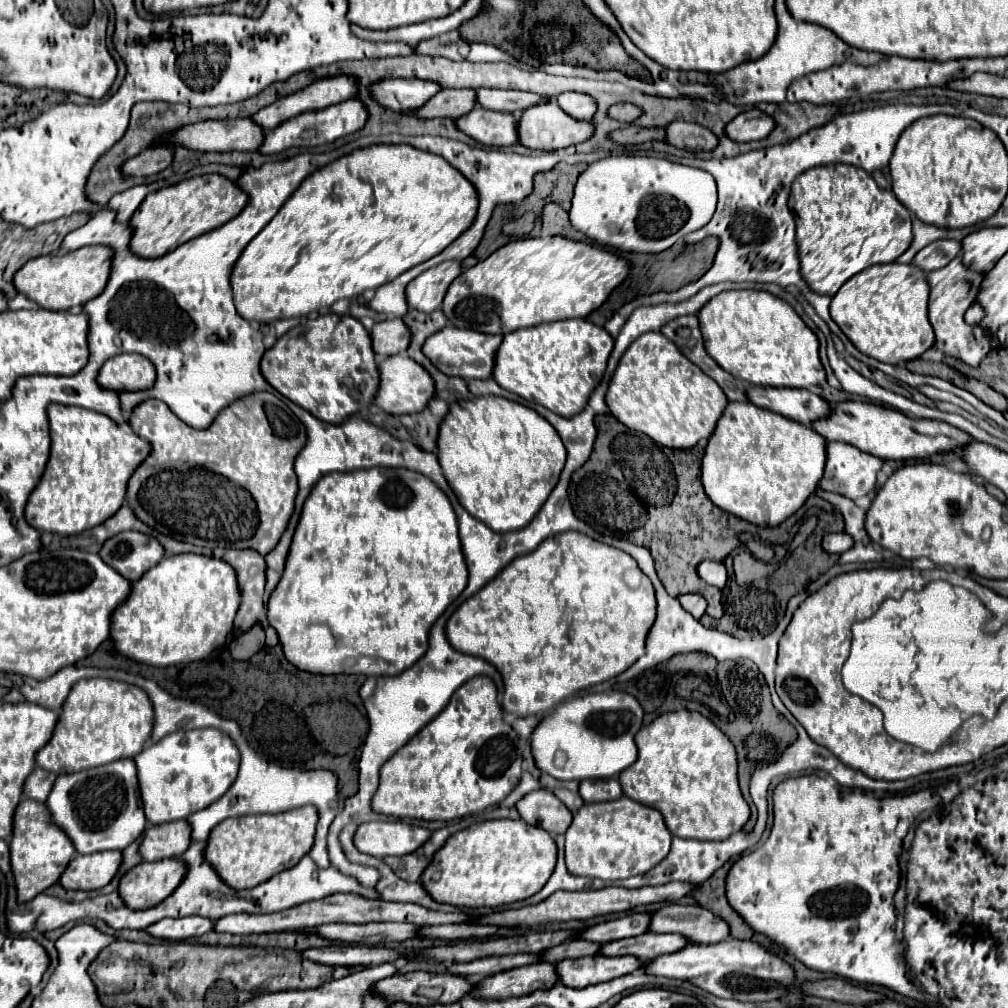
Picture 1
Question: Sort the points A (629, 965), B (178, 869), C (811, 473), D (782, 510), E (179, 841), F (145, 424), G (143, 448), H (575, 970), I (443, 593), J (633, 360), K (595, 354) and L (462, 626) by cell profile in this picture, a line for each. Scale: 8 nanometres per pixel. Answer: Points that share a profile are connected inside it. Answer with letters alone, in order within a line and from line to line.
A H
B
C D
E
F
G
I
J
K
L

